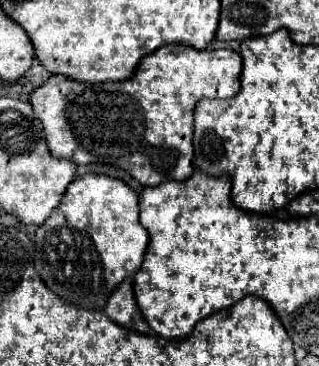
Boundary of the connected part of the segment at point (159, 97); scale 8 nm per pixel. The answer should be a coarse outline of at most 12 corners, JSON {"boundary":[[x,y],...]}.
{"boundary":[[161,46],[133,78],[51,76],[51,156],[143,186],[193,174],[193,110],[241,54]]}

